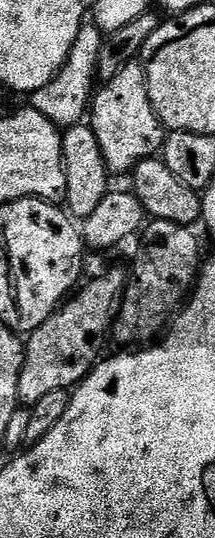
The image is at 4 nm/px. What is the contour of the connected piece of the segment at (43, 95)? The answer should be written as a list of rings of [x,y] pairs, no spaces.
[[[94,23],[83,25],[64,67],[50,84],[31,92],[30,105],[57,127],[67,129],[77,126],[83,120],[81,118],[87,116],[94,97],[94,86],[92,87],[92,85],[98,77],[99,55],[103,42],[104,35],[98,26]]]

